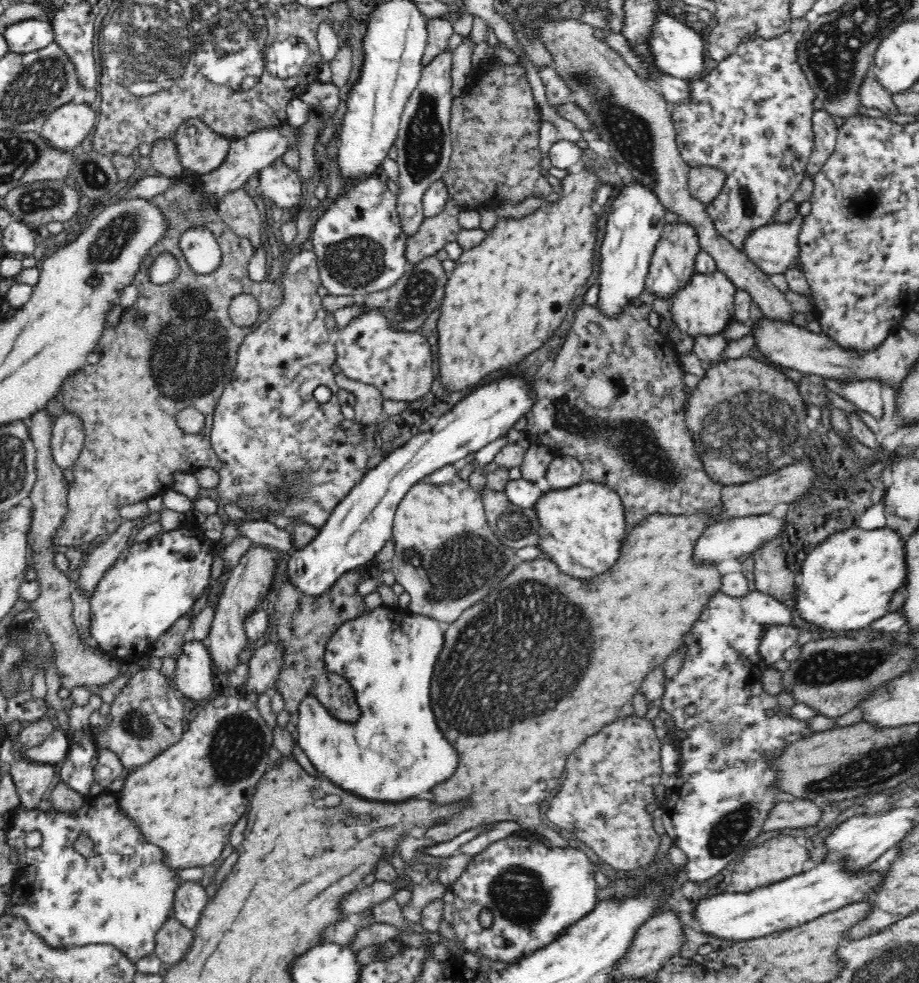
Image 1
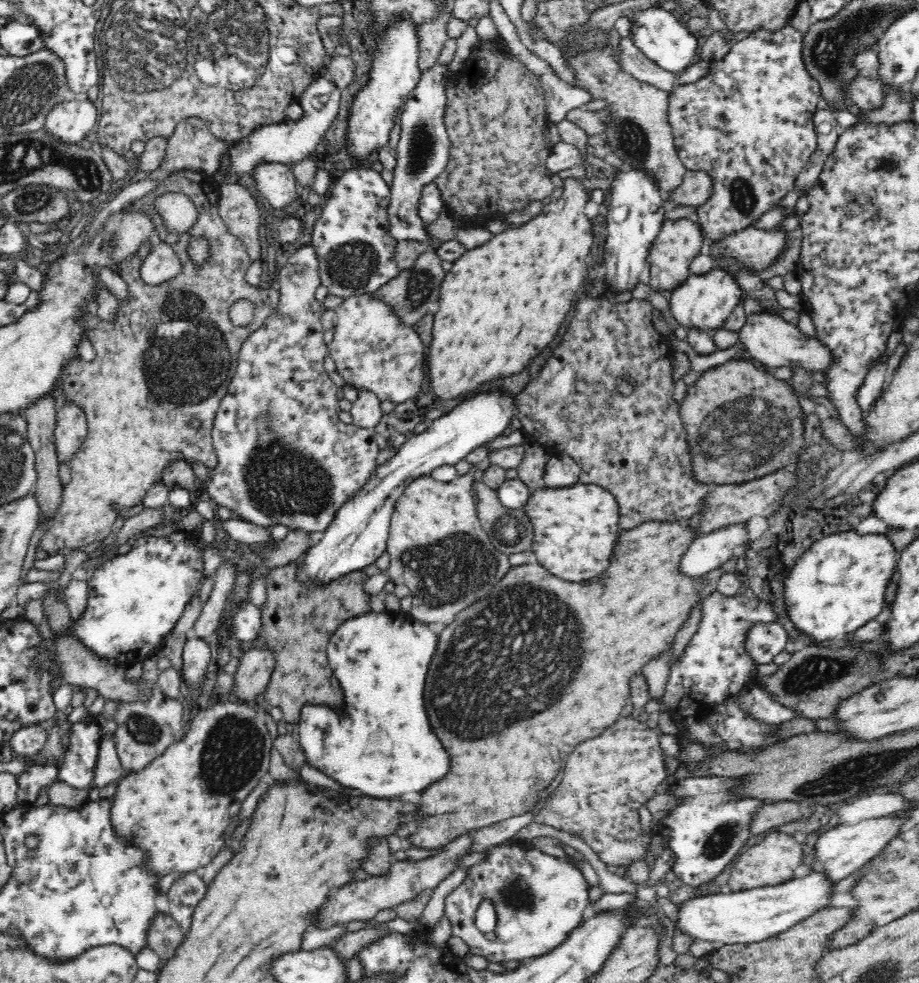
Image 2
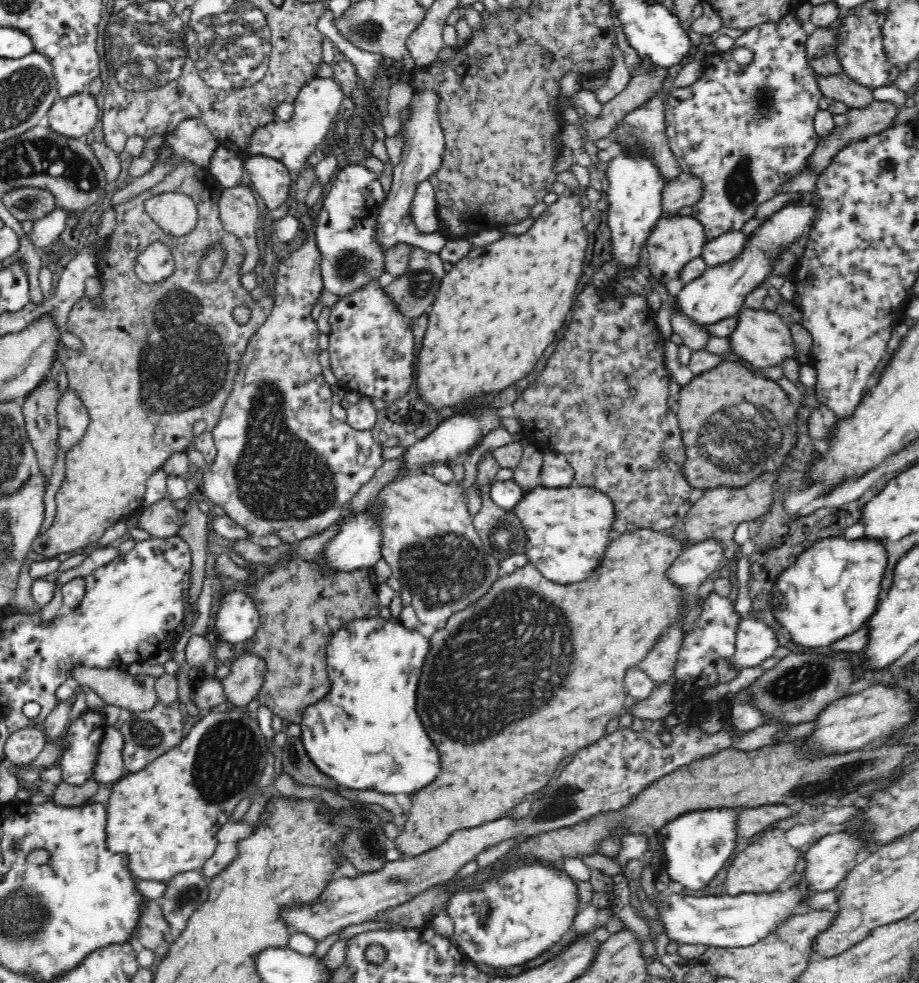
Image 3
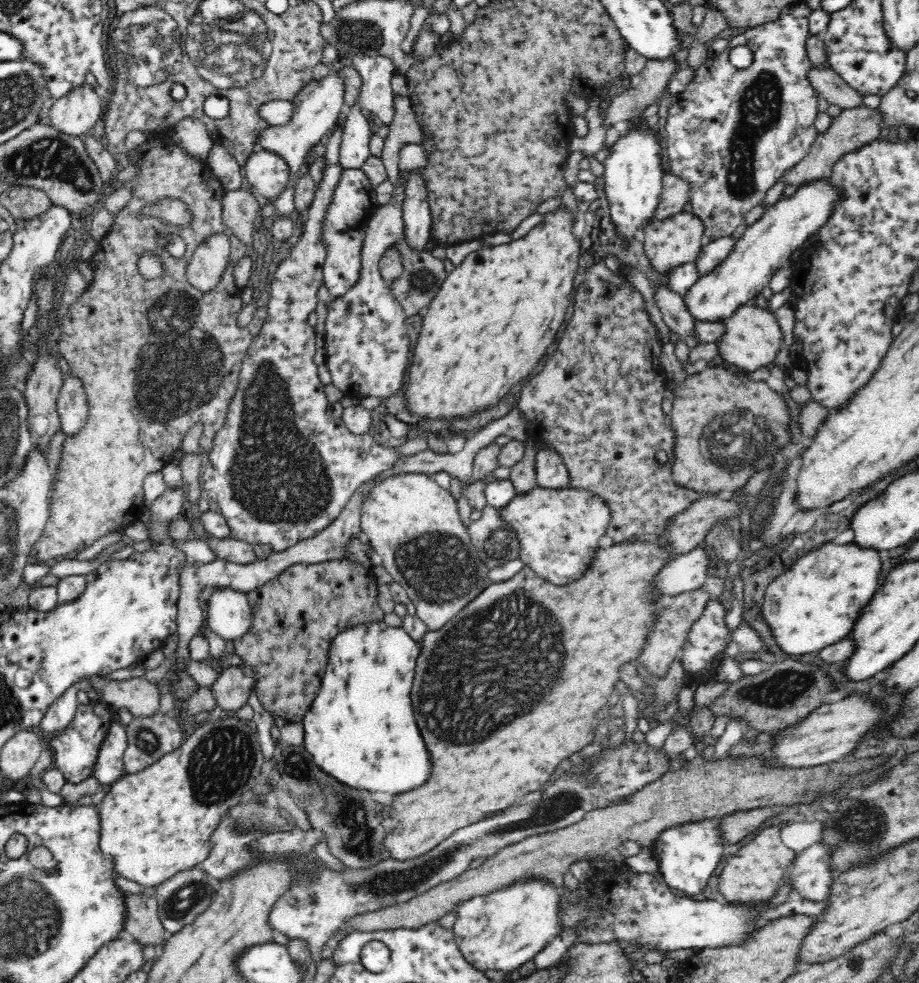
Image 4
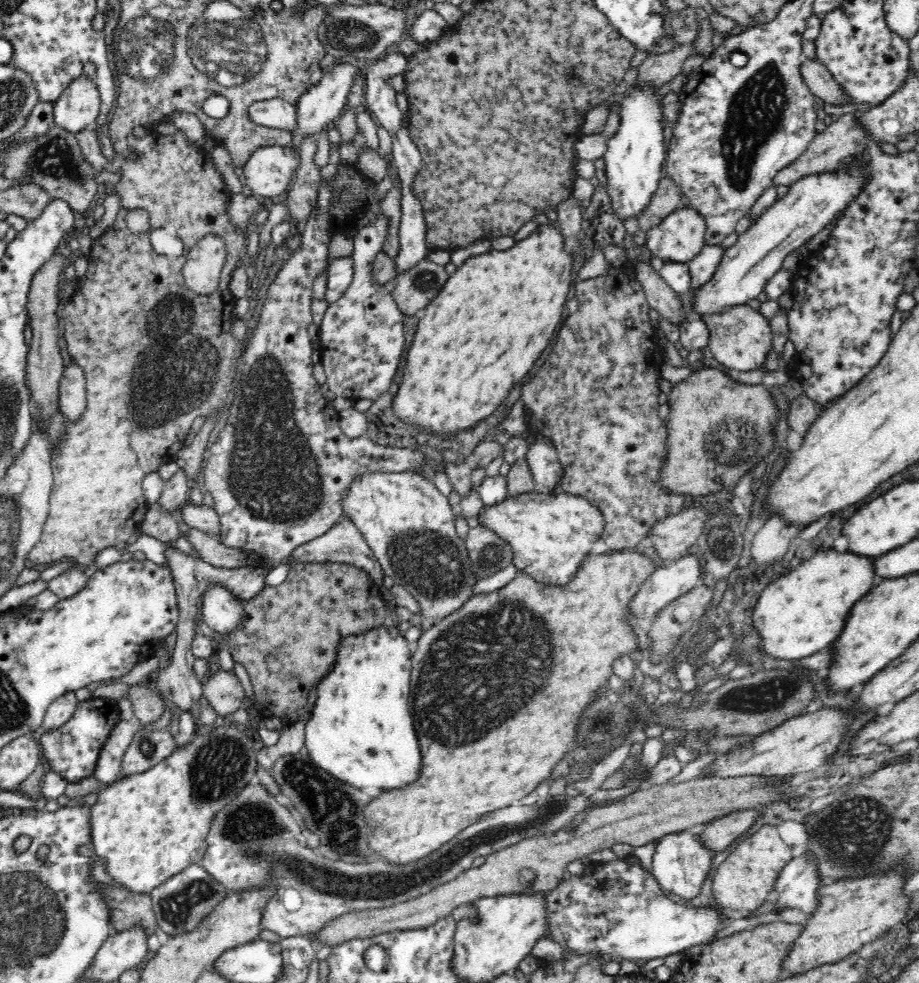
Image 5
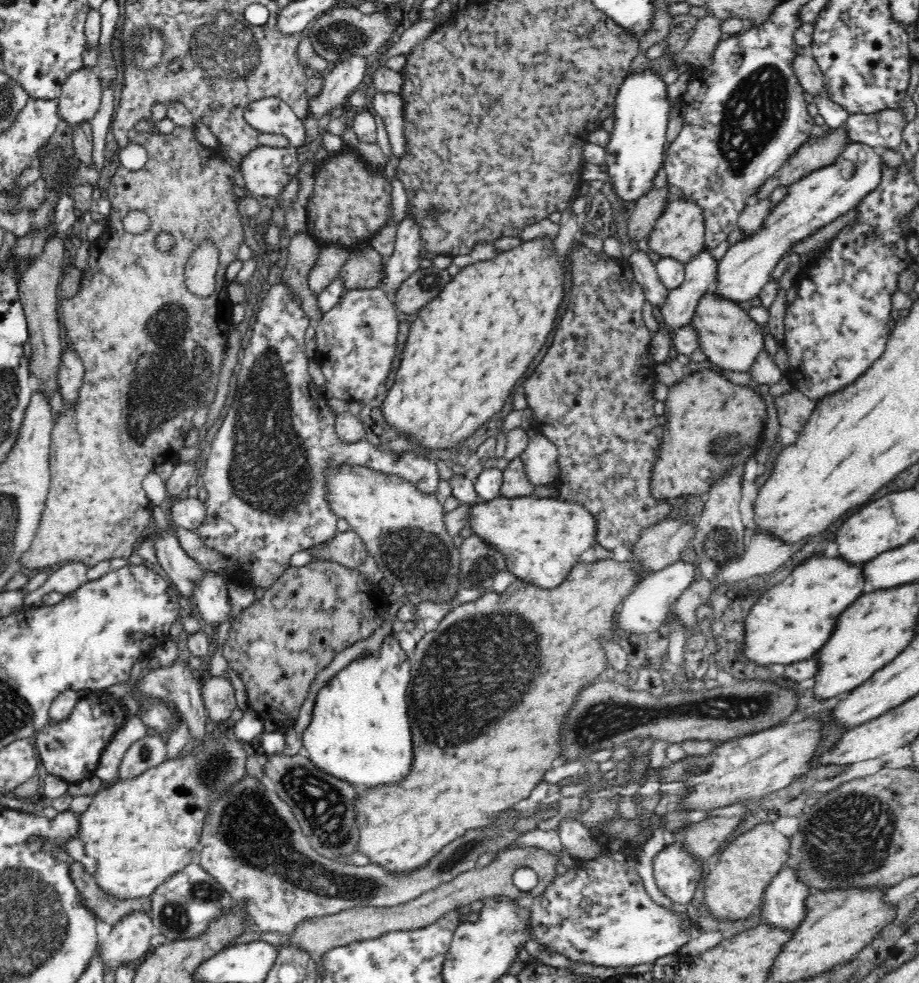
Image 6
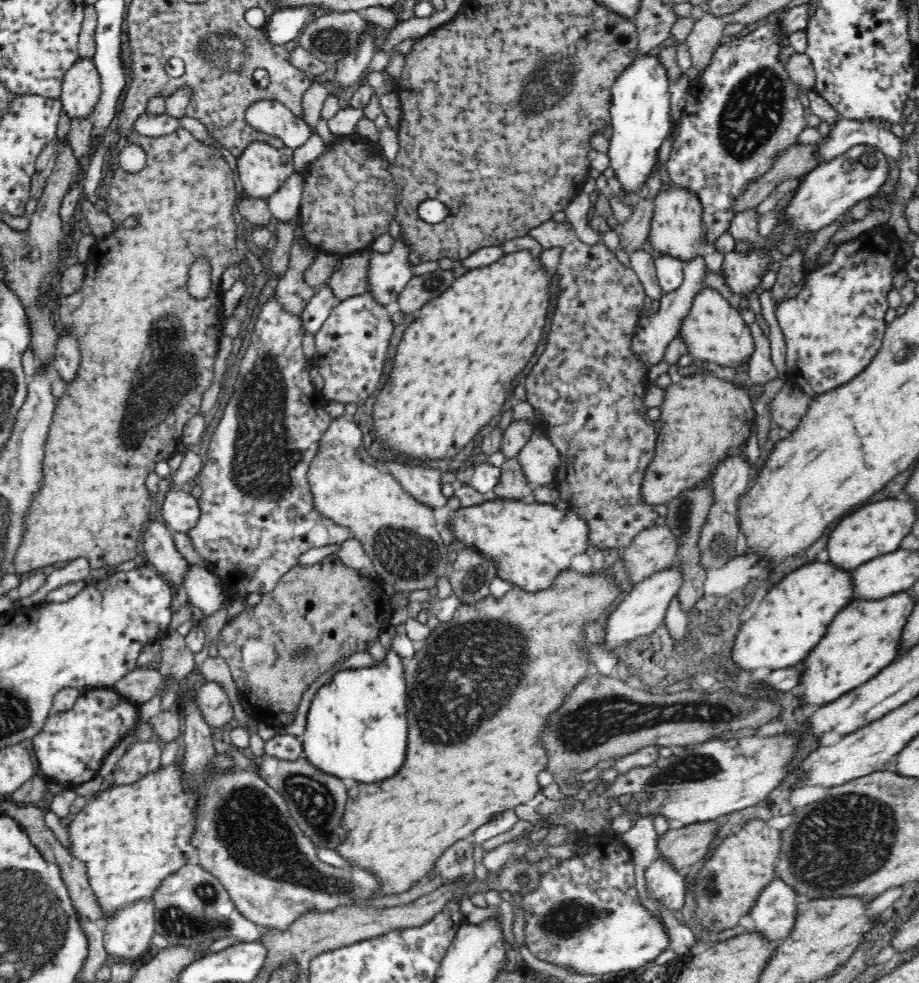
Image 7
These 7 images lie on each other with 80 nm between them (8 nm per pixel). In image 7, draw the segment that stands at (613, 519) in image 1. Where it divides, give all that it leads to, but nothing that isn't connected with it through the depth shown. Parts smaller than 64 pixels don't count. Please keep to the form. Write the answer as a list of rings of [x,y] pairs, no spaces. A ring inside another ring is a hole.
[[[494,499],[479,505],[460,507],[446,520],[444,526],[453,537],[452,544],[458,542],[461,549],[474,549],[484,560],[492,563],[496,575],[510,583],[510,586],[520,587],[528,592],[538,592],[550,586],[550,582],[568,568],[572,556],[578,556],[586,551],[588,542],[588,525],[580,519],[572,509],[552,504],[534,503],[528,500]]]

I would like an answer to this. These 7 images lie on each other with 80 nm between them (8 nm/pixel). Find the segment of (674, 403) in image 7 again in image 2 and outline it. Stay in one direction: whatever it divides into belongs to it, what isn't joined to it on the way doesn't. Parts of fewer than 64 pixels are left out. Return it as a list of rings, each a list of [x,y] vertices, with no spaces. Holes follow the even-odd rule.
[[[730,359],[724,364],[708,369],[701,373],[694,384],[688,385],[684,388],[684,399],[683,402],[679,404],[678,413],[686,430],[686,441],[688,441],[688,448],[690,449],[690,455],[692,455],[690,472],[692,472],[694,479],[703,485],[714,486],[732,483],[747,483],[764,475],[792,467],[796,460],[798,460],[796,452],[799,452],[802,448],[804,414],[798,400],[796,399],[796,395],[794,395],[793,386],[786,381],[776,379],[770,369],[761,370],[749,361],[737,359]]]

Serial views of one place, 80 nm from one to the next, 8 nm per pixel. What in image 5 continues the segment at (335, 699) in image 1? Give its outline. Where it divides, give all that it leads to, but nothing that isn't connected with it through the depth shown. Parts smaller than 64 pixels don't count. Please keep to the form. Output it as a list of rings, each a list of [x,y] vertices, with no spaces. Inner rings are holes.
[[[290,563],[286,579],[278,586],[265,586],[254,598],[243,603],[244,612],[240,624],[230,632],[228,648],[234,663],[246,669],[254,691],[254,709],[264,717],[268,715],[300,720],[305,712],[310,688],[316,680],[324,677],[337,661],[344,637],[360,636],[370,629],[388,623],[388,611],[382,591],[370,579],[370,575],[354,565],[333,563]],[[285,656],[290,664],[284,666]]]

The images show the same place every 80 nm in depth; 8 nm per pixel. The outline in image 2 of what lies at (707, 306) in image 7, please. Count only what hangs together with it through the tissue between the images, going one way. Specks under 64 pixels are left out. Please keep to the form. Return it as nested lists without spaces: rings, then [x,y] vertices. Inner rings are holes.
[[[767,311],[751,313],[746,316],[746,322],[737,331],[739,346],[748,352],[756,362],[765,365],[767,369],[780,366],[800,366],[807,371],[824,372],[832,364],[832,355],[826,345],[820,340],[805,335],[798,326],[794,326],[778,315]]]

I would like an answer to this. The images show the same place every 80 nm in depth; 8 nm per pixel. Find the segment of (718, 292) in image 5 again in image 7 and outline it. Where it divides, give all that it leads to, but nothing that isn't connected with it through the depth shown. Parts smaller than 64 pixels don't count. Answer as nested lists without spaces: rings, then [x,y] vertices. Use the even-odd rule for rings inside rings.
[[[852,146],[846,154],[819,165],[806,175],[806,180],[794,192],[794,198],[786,207],[783,216],[790,219],[788,222],[796,228],[798,235],[815,234],[848,212],[854,204],[876,195],[888,178],[889,164],[890,159],[876,146]],[[758,247],[747,255],[740,255],[736,251],[725,254],[722,267],[732,292],[739,295],[754,292],[760,286],[760,276],[768,270],[770,260],[768,252]]]

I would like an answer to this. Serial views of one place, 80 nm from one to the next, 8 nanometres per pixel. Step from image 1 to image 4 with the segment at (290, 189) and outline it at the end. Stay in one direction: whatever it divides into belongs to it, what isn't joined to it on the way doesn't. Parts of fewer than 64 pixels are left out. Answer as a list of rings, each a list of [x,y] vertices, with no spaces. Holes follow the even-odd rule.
[[[265,148],[256,149],[244,170],[250,191],[256,196],[267,198],[271,203],[286,190],[291,175],[286,160]]]

